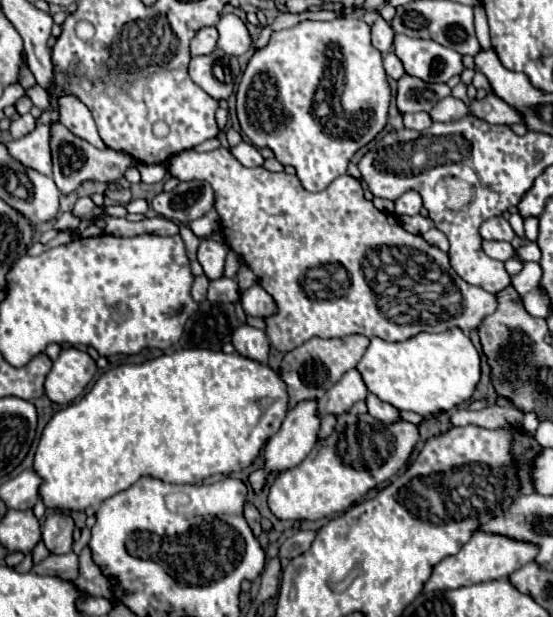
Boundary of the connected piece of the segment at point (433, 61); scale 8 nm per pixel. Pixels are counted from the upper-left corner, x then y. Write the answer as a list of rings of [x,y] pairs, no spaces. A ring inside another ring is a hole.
[[[397,35],[395,55],[401,59],[409,75],[431,83],[447,83],[453,75],[463,71],[461,55],[435,41]]]

